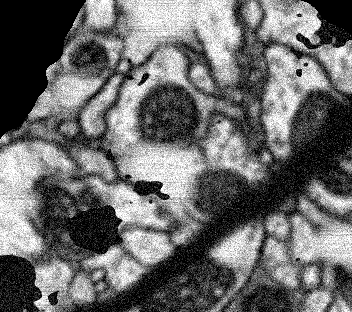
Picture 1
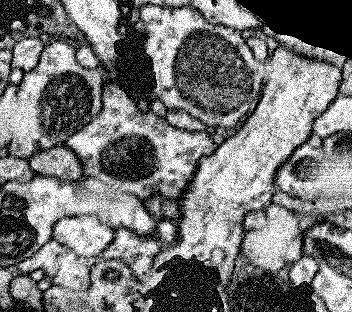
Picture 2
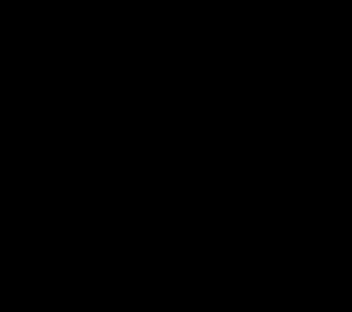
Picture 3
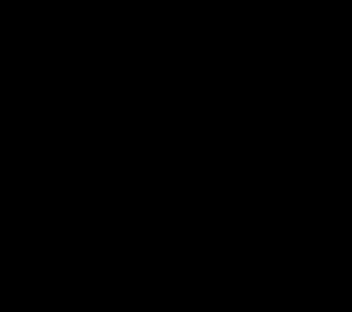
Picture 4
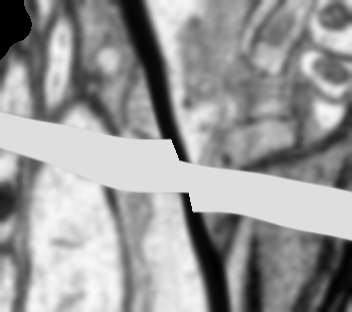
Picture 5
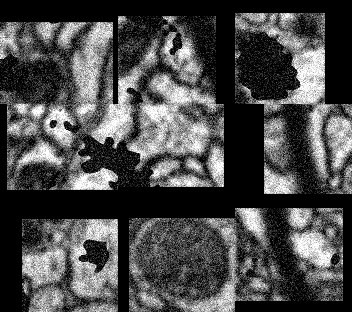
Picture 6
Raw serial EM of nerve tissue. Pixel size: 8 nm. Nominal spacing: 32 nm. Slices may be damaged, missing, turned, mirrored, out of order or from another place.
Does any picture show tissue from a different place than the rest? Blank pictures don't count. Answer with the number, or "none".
5

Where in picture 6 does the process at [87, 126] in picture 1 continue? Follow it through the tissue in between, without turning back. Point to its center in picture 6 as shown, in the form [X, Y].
[342, 135]

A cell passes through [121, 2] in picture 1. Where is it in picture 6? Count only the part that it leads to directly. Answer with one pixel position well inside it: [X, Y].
[320, 253]

